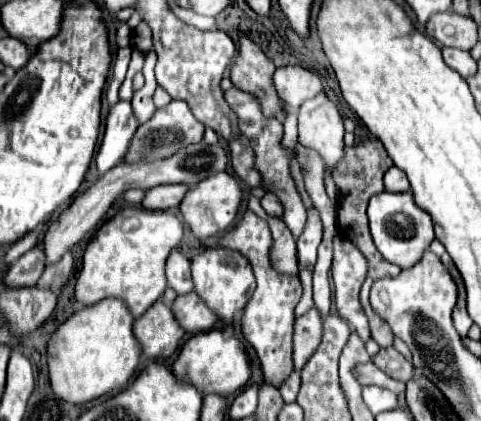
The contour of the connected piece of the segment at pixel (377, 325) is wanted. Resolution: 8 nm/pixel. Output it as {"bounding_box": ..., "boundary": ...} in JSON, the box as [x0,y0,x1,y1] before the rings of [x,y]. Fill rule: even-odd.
{"bounding_box":[338,139,402,347],"boundary":[[[366,139],[362,141],[360,145],[354,145],[352,147],[352,177],[350,181],[340,181],[340,193],[338,193],[338,227],[340,227],[340,237],[352,241],[362,253],[364,257],[368,259],[368,277],[362,285],[362,291],[360,291],[360,303],[364,307],[364,313],[370,321],[370,331],[372,331],[372,339],[380,345],[380,347],[390,347],[392,345],[392,331],[390,327],[372,311],[370,307],[370,301],[368,301],[368,291],[372,287],[374,281],[382,279],[382,277],[396,277],[402,269],[398,265],[392,265],[388,263],[380,253],[378,249],[374,247],[372,243],[372,237],[370,237],[370,231],[368,231],[368,217],[366,217],[366,207],[368,207],[368,199],[372,195],[378,195],[384,191],[384,183],[382,183],[382,177],[384,173],[392,167],[392,159],[388,157],[384,145],[378,141],[378,139]]]}

